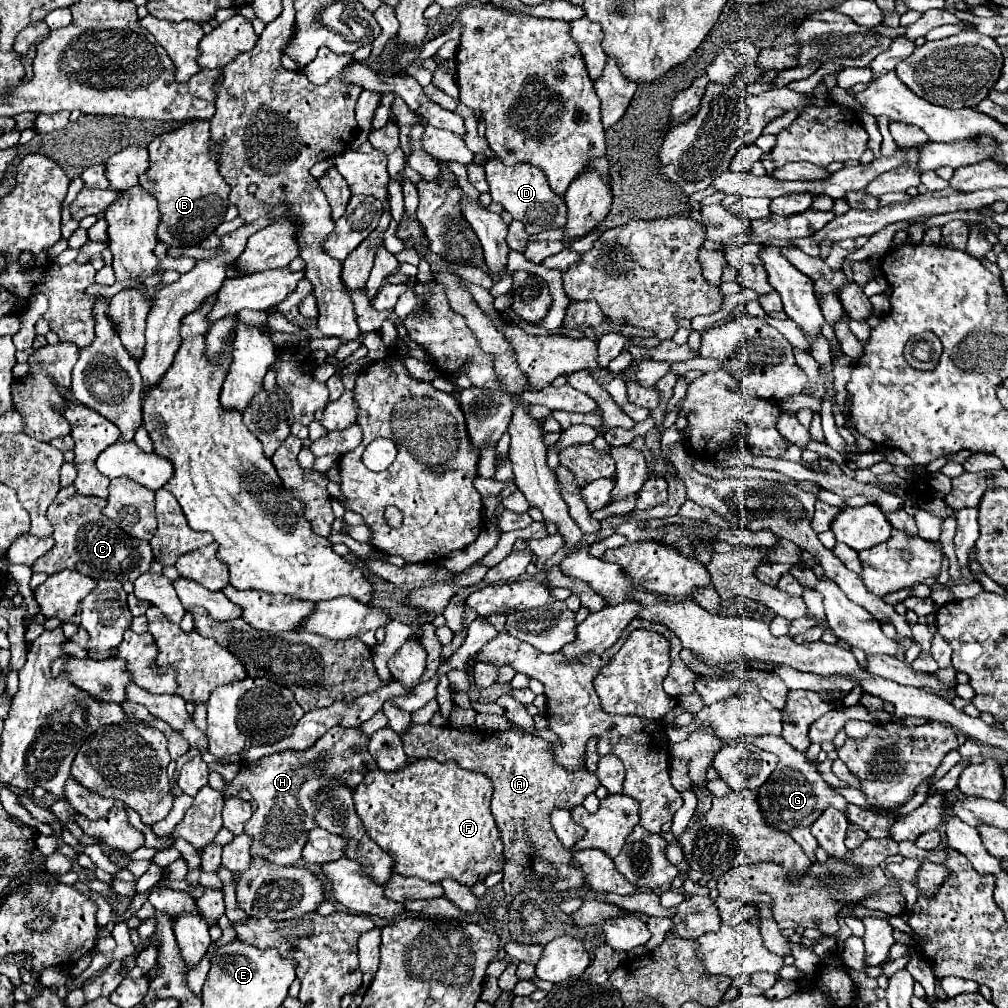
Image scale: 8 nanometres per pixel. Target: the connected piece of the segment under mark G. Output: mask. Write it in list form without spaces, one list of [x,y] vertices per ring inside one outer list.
[[[745,737],[743,741],[747,743],[755,743],[759,749],[771,751],[779,757],[779,765],[775,767],[775,771],[771,773],[769,781],[765,781],[759,791],[757,791],[757,803],[761,807],[761,813],[765,817],[765,821],[773,827],[773,829],[795,829],[795,827],[811,827],[811,823],[821,815],[821,811],[831,805],[839,809],[844,815],[847,811],[848,802],[833,789],[829,789],[829,785],[823,781],[823,777],[817,773],[813,763],[807,763],[805,755],[795,751],[791,745],[785,743],[785,739],[781,737]]]

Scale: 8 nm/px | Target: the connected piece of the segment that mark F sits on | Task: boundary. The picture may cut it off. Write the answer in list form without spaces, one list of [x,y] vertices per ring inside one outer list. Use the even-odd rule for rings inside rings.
[[[417,759],[393,773],[381,769],[369,771],[357,785],[353,801],[367,835],[391,855],[393,873],[419,877],[429,883],[441,883],[449,877],[469,887],[475,881],[485,879],[489,873],[501,871],[505,865],[501,833],[489,809],[491,793],[491,781],[483,773],[461,769],[451,761],[439,763],[433,759]]]

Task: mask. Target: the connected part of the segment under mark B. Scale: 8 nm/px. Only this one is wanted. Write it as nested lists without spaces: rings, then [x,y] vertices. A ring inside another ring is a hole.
[[[191,121],[171,133],[163,133],[149,143],[149,169],[139,177],[139,185],[151,193],[161,211],[157,229],[159,241],[169,247],[199,245],[223,221],[229,207],[229,187],[217,171],[217,161],[209,153],[209,121]]]

